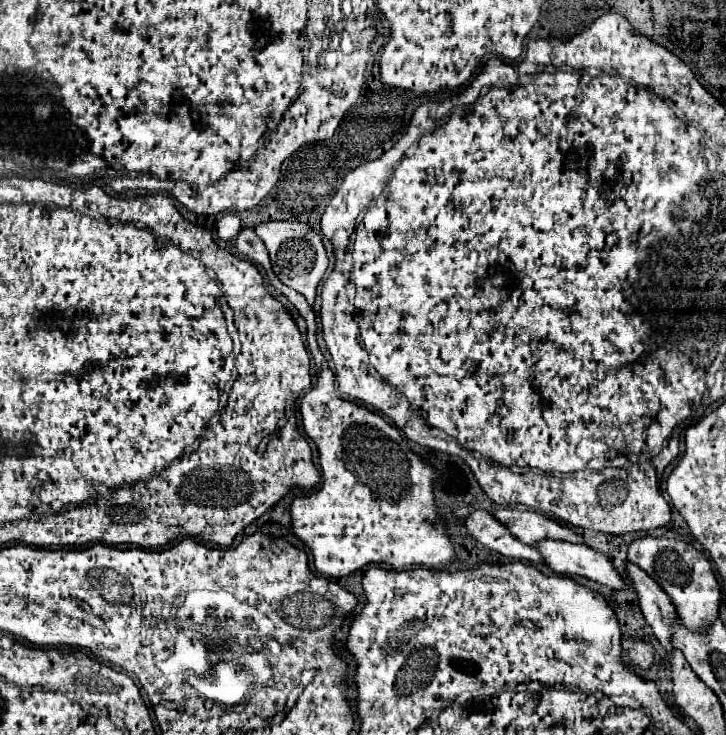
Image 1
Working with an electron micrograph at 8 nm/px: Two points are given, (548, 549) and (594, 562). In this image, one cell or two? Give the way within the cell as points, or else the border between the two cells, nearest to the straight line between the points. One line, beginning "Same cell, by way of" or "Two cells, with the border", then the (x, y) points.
Same cell, by way of (573, 552)

